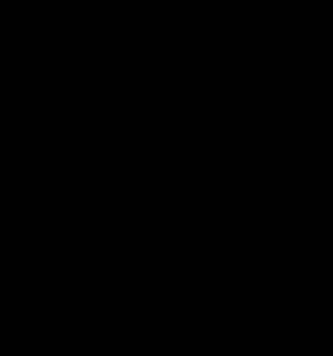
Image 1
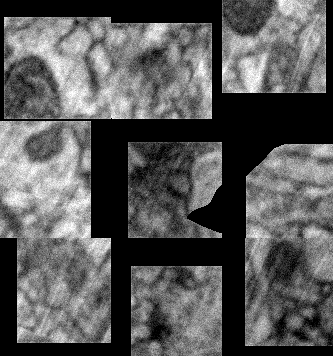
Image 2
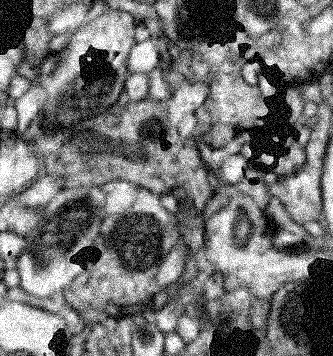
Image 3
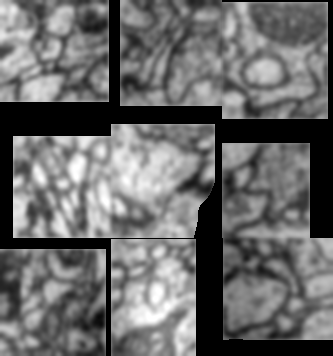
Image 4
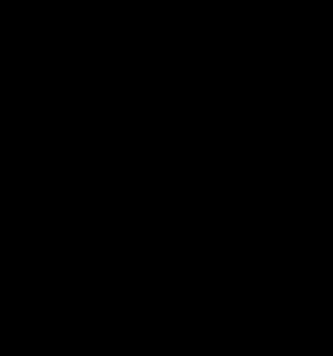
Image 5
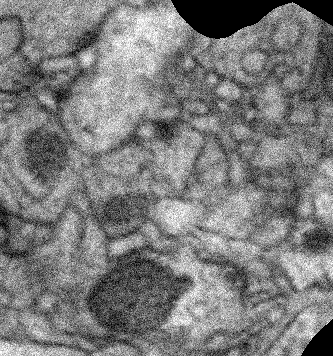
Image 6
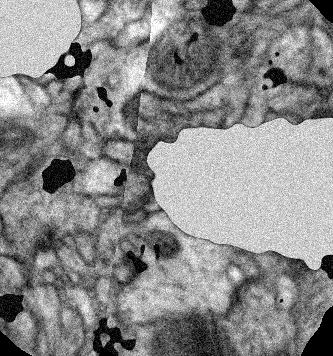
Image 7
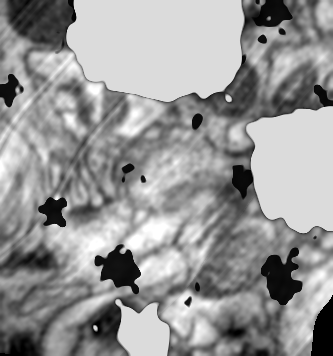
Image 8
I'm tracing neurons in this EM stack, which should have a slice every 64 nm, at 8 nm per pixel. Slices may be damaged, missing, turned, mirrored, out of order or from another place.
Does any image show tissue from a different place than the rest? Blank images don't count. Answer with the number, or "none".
none

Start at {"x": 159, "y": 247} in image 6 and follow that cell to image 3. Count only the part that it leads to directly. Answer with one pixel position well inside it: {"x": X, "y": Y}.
{"x": 138, "y": 85}

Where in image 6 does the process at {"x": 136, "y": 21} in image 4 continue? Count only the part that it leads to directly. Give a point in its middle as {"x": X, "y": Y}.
{"x": 35, "y": 186}

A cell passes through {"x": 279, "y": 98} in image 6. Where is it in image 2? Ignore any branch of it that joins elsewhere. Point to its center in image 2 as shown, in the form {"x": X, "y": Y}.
{"x": 299, "y": 169}

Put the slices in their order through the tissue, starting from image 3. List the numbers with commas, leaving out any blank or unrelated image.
3, 8, 2, 7, 6, 4

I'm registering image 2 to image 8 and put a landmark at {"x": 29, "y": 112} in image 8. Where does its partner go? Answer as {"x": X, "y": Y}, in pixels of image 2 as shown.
{"x": 287, "y": 199}

